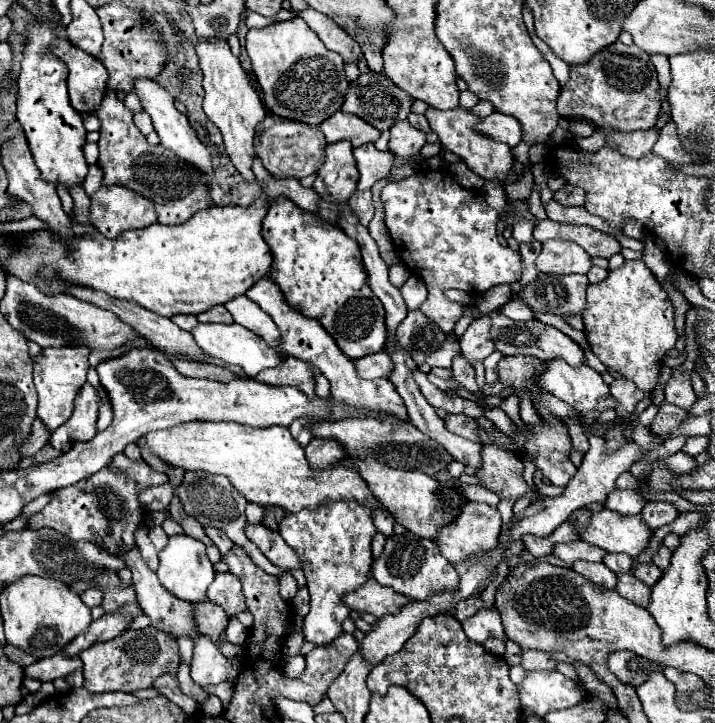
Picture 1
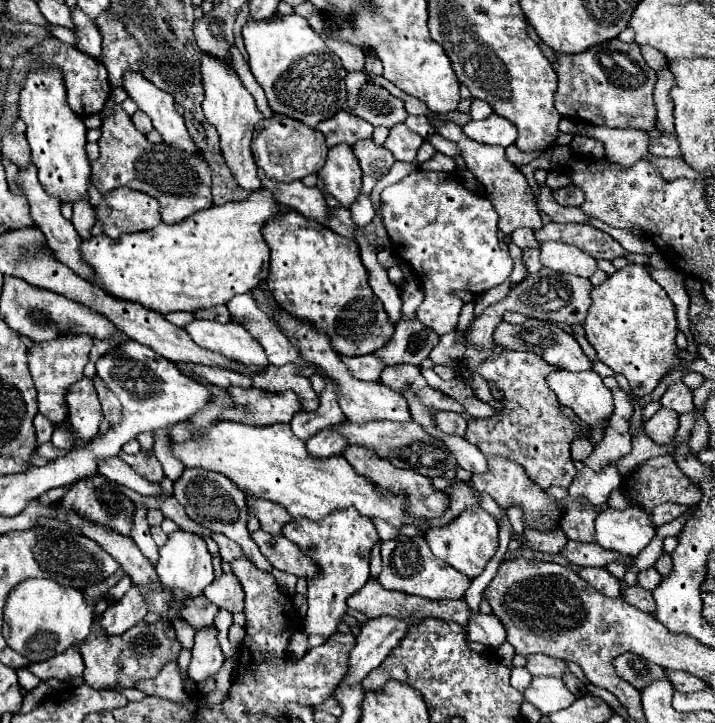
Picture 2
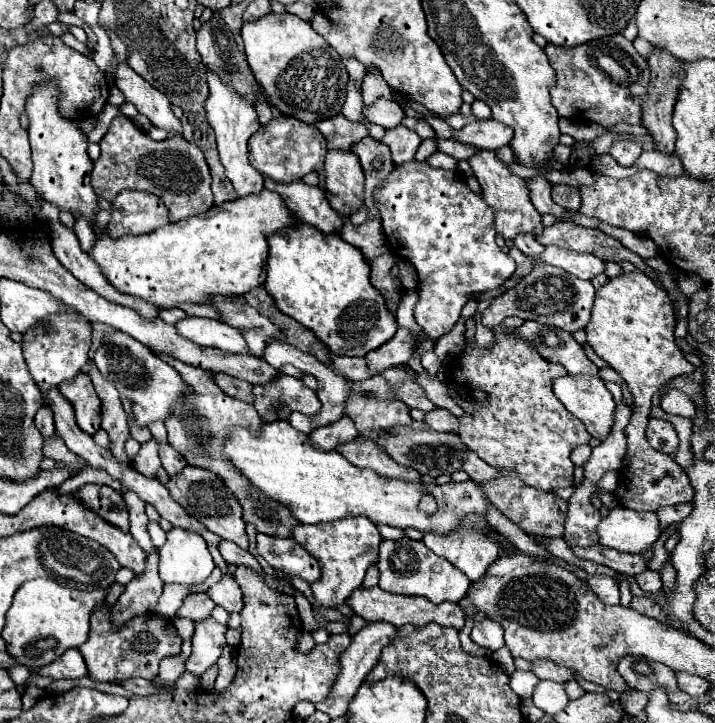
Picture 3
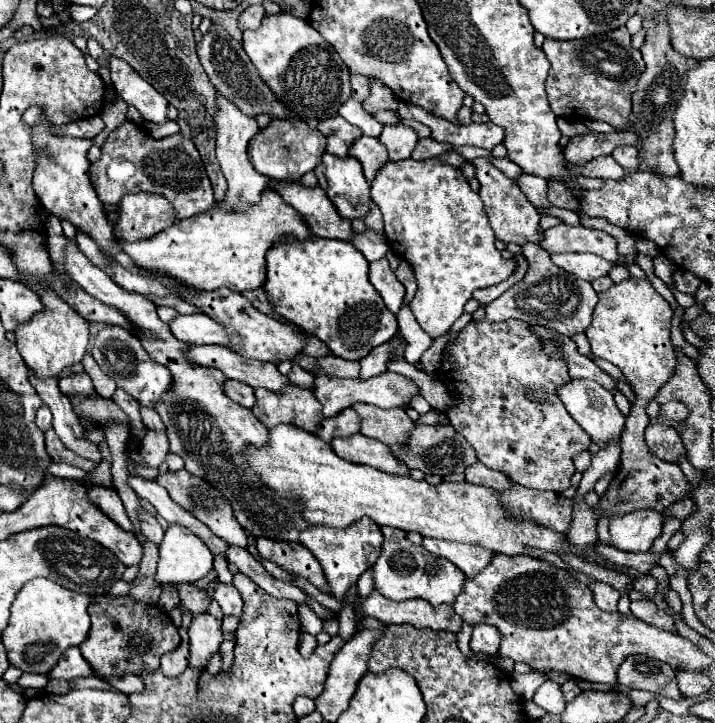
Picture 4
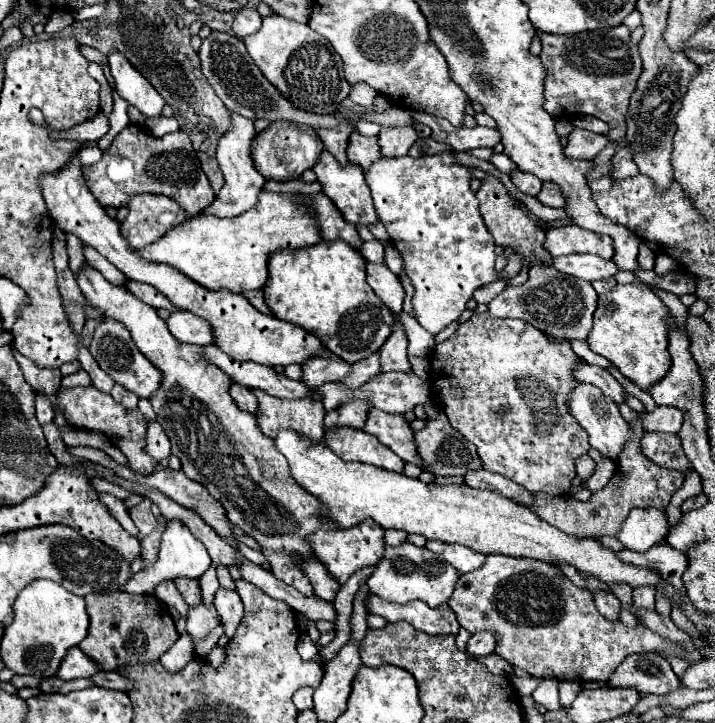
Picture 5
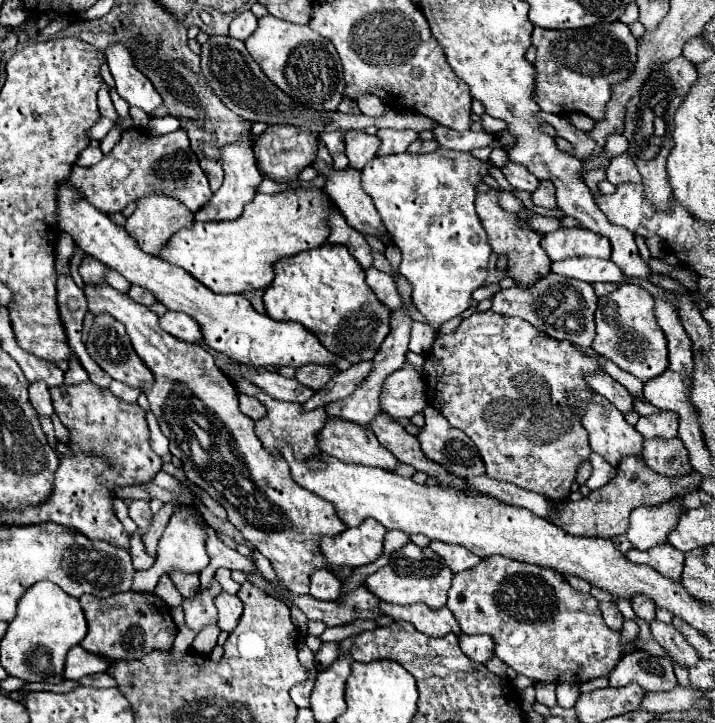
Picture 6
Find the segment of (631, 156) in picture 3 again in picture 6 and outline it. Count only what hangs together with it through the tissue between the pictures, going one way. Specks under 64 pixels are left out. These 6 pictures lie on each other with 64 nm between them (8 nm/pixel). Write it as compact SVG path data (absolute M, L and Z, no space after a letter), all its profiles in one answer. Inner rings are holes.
M628 152L612 158L608 170L606 170L606 178L616 186L616 184L622 184L622 182L638 182L642 180L642 176L638 174L632 158L628 156Z

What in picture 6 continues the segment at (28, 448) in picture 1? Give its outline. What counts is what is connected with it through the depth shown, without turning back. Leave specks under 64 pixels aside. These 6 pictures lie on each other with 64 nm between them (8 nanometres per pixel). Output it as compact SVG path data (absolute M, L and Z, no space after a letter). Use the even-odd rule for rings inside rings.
M44 382L30 384L30 402L36 408L38 416L48 416L50 418L54 414L50 392L48 392L48 386Z

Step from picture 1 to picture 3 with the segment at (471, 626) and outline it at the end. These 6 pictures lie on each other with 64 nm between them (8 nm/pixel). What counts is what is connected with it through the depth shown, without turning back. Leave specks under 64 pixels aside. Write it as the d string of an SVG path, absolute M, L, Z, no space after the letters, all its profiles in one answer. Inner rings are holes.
M484 618L484 620L476 622L474 628L472 628L470 638L472 638L478 646L484 646L484 648L488 648L488 650L492 650L492 652L496 652L498 648L504 646L504 630L502 630L500 624L496 624L496 622L490 620L490 618Z

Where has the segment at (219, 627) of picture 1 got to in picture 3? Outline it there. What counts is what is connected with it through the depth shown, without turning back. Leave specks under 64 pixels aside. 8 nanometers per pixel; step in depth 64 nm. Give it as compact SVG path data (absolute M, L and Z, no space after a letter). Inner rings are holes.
M190 594L186 596L182 608L177 611L176 618L190 618L192 622L200 622L200 620L206 620L210 618L210 612L214 610L214 602L204 594Z

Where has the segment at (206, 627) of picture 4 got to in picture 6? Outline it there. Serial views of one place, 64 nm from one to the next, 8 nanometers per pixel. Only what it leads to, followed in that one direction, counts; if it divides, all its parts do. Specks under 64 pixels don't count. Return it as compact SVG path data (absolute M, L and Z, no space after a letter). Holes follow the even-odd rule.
M214 584L210 590L200 590L200 594L192 600L184 600L182 608L186 614L186 626L192 628L196 634L210 624L216 624L216 606L212 604L212 596L220 592L220 586Z

